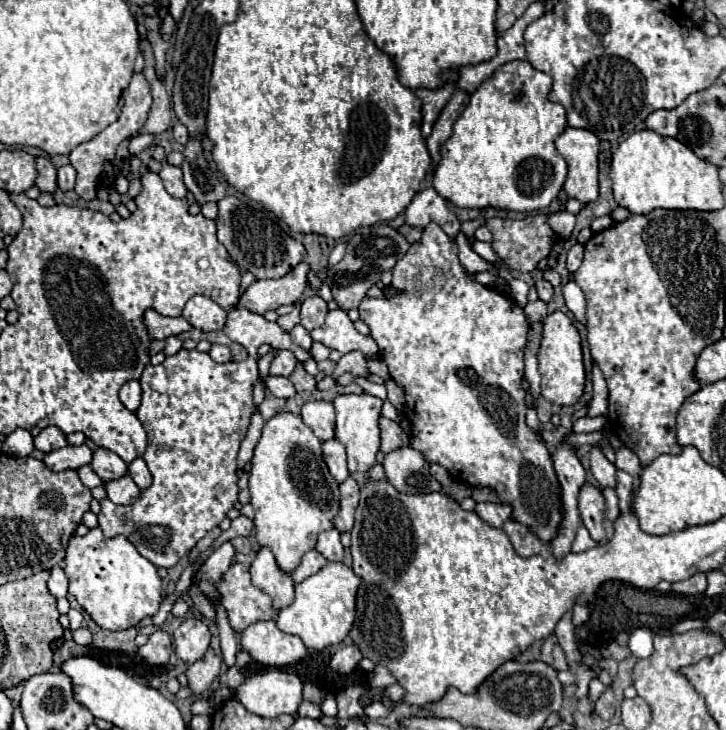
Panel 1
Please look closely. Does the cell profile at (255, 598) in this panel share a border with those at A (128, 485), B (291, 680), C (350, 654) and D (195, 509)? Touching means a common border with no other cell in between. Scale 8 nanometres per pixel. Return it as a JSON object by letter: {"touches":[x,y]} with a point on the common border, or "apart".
{"A":"apart","B":"apart","C":"apart","D":"apart"}

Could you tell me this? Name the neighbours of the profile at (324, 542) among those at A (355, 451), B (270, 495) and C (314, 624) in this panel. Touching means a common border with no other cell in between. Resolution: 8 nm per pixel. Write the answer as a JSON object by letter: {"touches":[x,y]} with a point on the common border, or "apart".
{"A":"apart","B":{"touches":[320,533]},"C":{"touches":[335,561]}}

